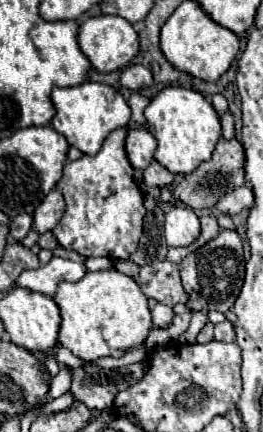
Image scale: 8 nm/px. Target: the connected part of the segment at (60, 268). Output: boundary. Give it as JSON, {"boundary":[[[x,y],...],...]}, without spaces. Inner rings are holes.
{"boundary":[[[53,256],[49,264],[37,268],[37,270],[27,270],[17,278],[17,286],[29,288],[33,292],[41,292],[45,296],[53,296],[57,290],[57,284],[61,280],[67,282],[77,282],[85,276],[87,268],[81,262],[65,260],[59,256]]]}

